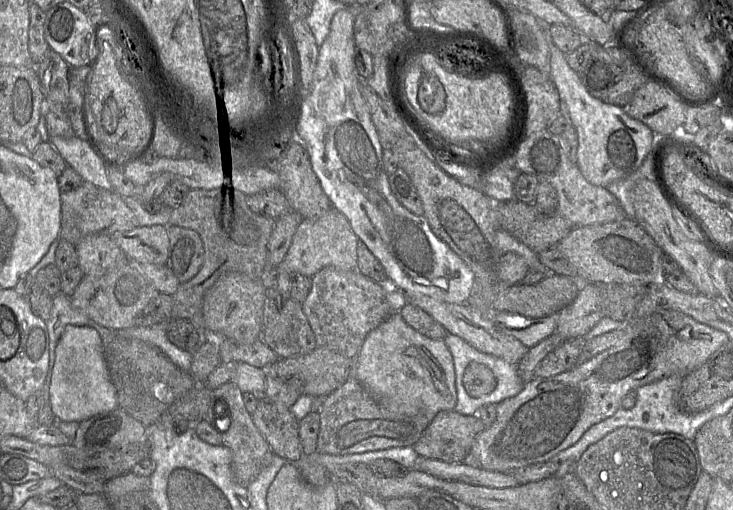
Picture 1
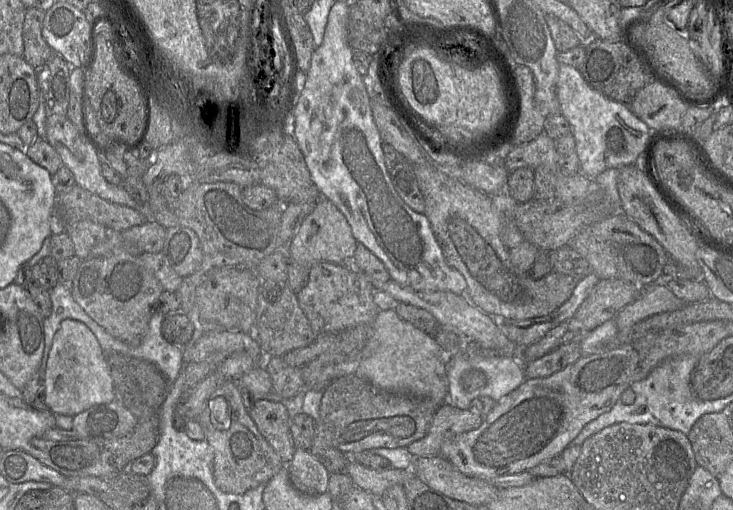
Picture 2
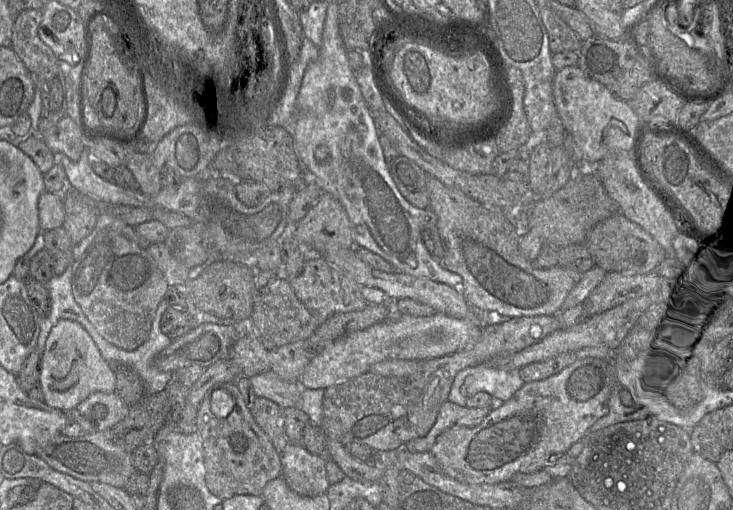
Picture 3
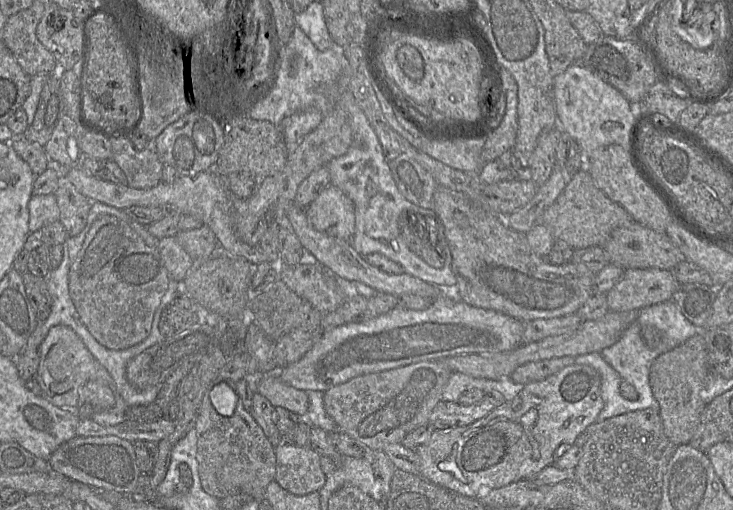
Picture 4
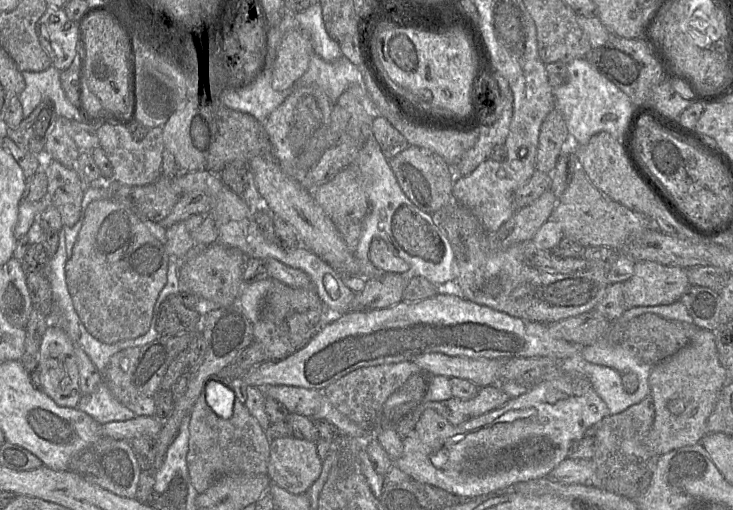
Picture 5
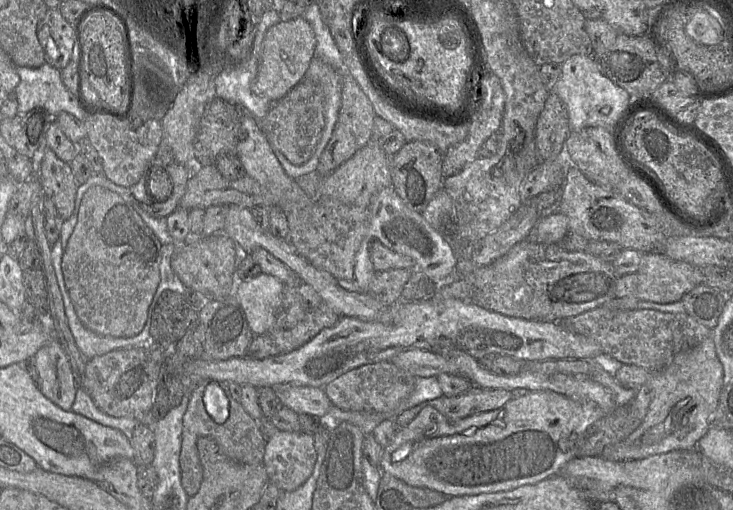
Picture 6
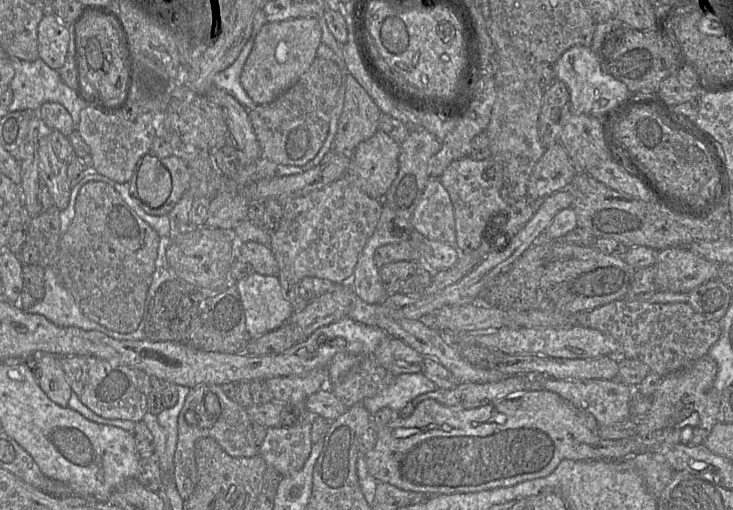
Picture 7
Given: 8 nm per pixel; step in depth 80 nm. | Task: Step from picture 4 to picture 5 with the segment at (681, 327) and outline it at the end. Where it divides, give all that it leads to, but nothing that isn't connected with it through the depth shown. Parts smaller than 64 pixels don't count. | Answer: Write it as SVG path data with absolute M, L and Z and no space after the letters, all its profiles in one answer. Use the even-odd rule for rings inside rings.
M680 300L672 304L629 308L620 317L613 320L611 331L607 334L606 338L600 339L590 346L585 346L581 352L582 357L568 358L561 362L561 370L563 373L583 375L591 381L594 390L607 405L610 415L623 412L630 406L639 403L646 396L651 394L649 375L652 365L639 359L620 343L622 332L626 325L635 317L645 313L653 313L668 320L694 323L687 308L680 302ZM627 372L636 374L639 380L637 390L631 394L624 390L621 381L621 374Z

